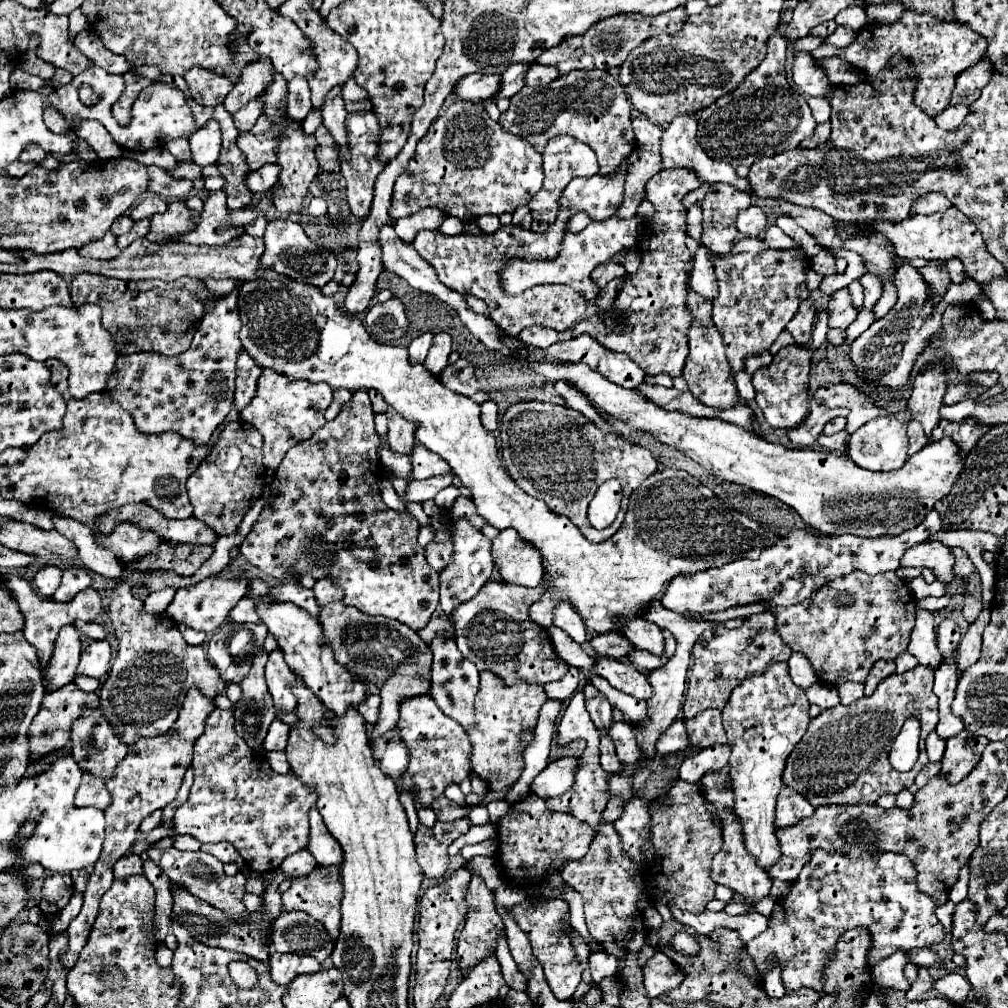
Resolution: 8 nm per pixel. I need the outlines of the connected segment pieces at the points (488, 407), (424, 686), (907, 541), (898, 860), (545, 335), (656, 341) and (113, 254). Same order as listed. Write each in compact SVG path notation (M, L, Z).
M494 402L482 404L482 424L488 432L496 432L496 428L498 428L498 406Z
M392 674L392 678L388 678L388 682L384 682L384 686L382 686L382 692L380 692L380 698L382 698L380 720L378 720L378 724L374 724L374 730L372 730L370 738L378 738L384 732L392 730L394 724L398 722L400 702L404 698L426 694L428 688L430 688L430 676L428 678L412 678L412 676Z
M930 512L920 526L906 530L900 536L828 536L826 540L818 540L816 530L812 528L792 530L790 534L778 538L776 544L764 548L758 560L742 558L722 568L710 568L704 572L674 578L662 596L661 603L665 608L680 614L708 614L756 602L768 602L770 610L776 610L778 606L792 606L806 600L814 590L822 588L826 582L848 576L854 570L862 570L866 574L898 570L902 554L914 544L926 542L938 530L938 512Z
M814 850L810 854L810 860L804 864L800 876L796 878L792 886L792 894L788 898L780 898L776 902L774 912L770 914L768 930L764 930L760 936L756 936L752 942L746 944L748 954L756 962L756 968L760 974L766 974L772 970L774 964L780 966L782 972L782 984L786 990L798 990L798 988L812 988L822 990L824 988L824 968L836 954L836 942L840 934L846 930L864 926L872 934L872 945L868 953L870 965L892 956L896 950L910 952L914 948L922 946L934 946L944 940L944 928L938 922L934 910L934 900L920 892L916 886L916 868L912 862L902 855L893 852L884 852L876 857L877 862L872 858L844 858L844 854L832 854L826 850Z
M532 326L532 328L524 328L518 336L524 344L532 344L536 348L550 348L552 344L558 342L558 332L552 328L540 328L540 326Z
M660 170L656 178L650 178L646 186L646 198L654 206L652 218L642 226L640 250L642 262L634 274L628 274L624 286L618 290L618 298L612 314L618 324L614 328L604 324L604 314L584 318L572 328L572 338L580 334L592 336L604 348L612 352L628 354L646 374L656 376L666 372L676 378L682 376L684 360L688 356L688 330L692 326L692 316L688 310L688 270L692 254L686 246L686 208L682 198L702 186L694 170Z
M108 232L104 238L90 242L88 246L82 246L78 250L86 258L96 258L96 260L112 260L120 256L120 248L116 246L116 238Z

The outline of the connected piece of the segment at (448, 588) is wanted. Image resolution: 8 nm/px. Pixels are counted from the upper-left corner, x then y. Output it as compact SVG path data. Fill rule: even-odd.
M458 518L456 522L452 522L452 538L454 538L454 556L452 562L440 572L440 602L442 602L442 610L446 612L446 616L450 618L454 606L474 598L478 594L478 590L488 582L494 564L492 564L492 556L490 556L490 540L476 530L466 518Z

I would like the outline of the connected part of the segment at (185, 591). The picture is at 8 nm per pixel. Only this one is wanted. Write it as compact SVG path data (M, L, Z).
M206 578L206 580L198 582L196 586L180 588L176 592L172 604L168 606L166 614L174 622L182 622L188 628L202 630L202 632L214 632L228 618L232 606L238 600L242 600L244 596L248 596L248 582L244 582L244 578L236 578L236 580L234 578Z

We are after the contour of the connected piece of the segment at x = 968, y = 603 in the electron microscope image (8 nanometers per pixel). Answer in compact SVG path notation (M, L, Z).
M966 594L962 613L968 623L974 623L980 612L983 610L981 598L973 597Z

